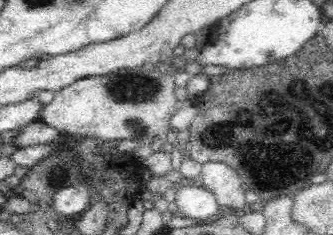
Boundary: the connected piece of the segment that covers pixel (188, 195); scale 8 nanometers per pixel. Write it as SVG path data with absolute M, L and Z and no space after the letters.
M198 181L180 187L174 201L183 217L187 219L211 219L222 211L213 192Z

